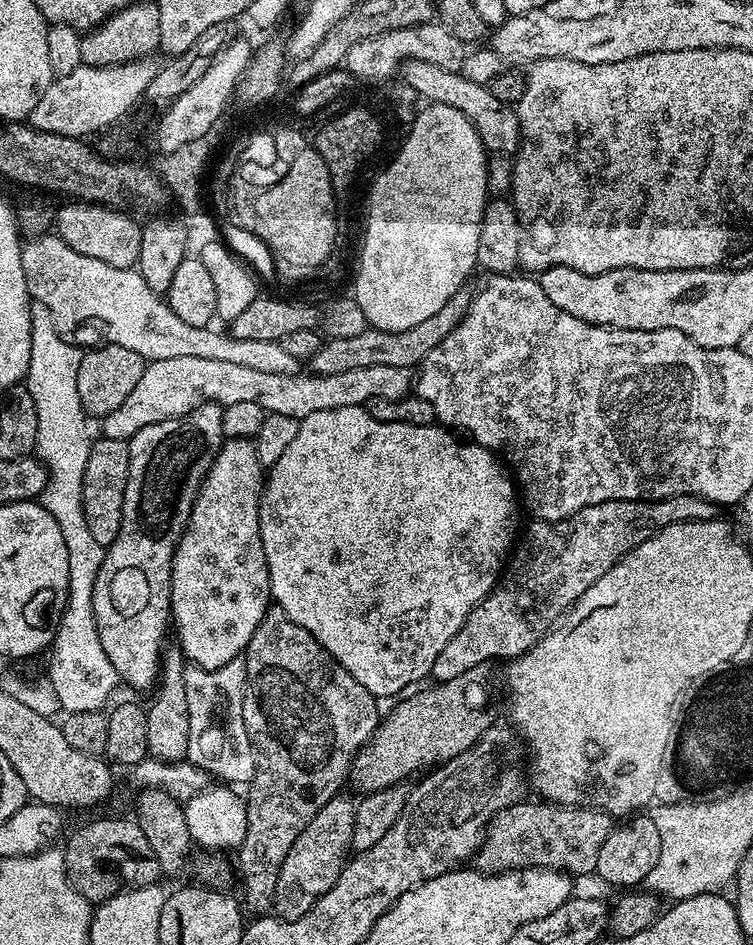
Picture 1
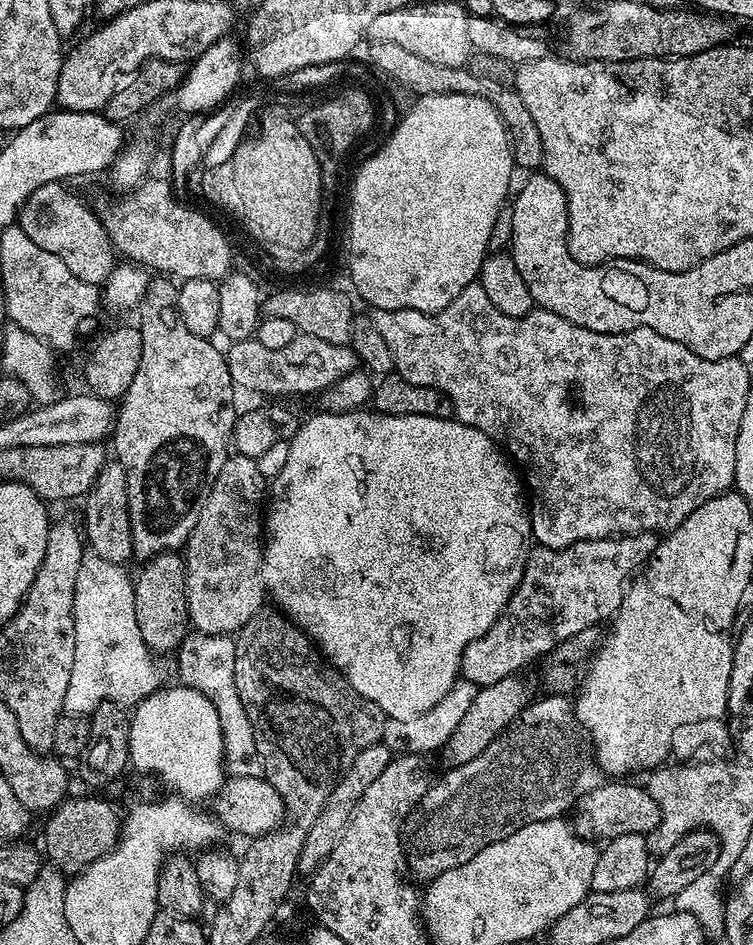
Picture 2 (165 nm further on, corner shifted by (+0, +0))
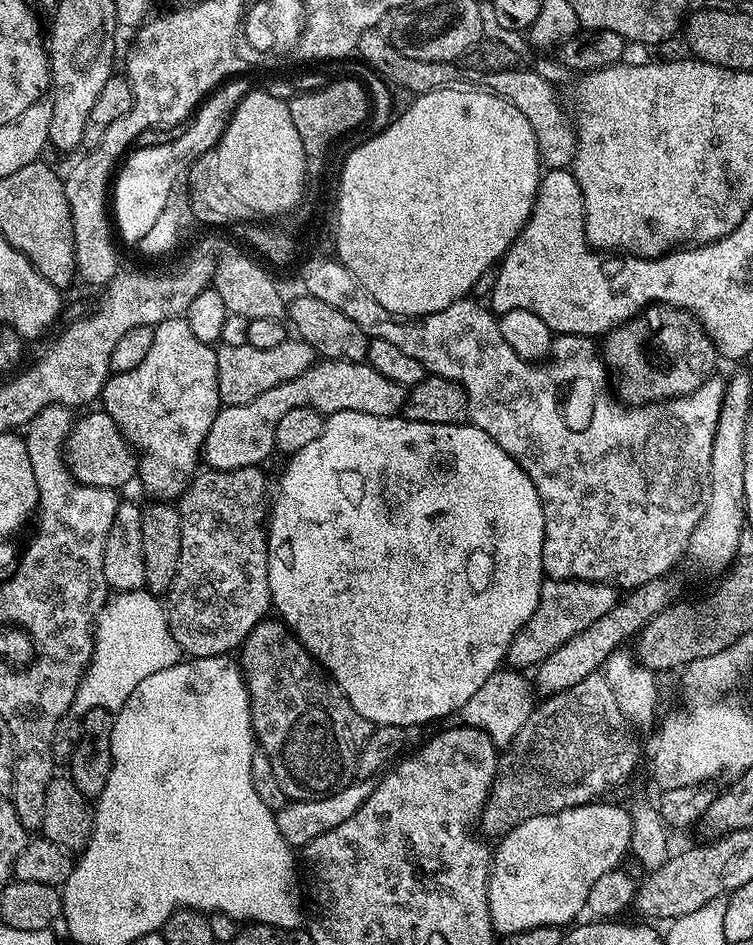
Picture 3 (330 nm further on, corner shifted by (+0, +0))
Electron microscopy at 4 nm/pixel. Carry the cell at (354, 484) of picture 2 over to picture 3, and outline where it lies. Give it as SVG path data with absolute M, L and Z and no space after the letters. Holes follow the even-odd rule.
M342 410L341 412L331 413L324 421L322 434L318 434L318 438L314 438L314 442L302 446L302 450L291 453L287 460L288 465L285 466L284 473L280 476L280 489L276 492L276 501L273 504L271 501L270 515L266 520L268 585L270 586L272 608L275 615L298 637L300 644L320 663L320 667L331 676L332 681L342 690L342 694L346 694L350 706L354 706L354 710L358 710L358 714L362 714L362 718L366 718L373 726L389 724L405 730L412 730L415 724L428 724L431 720L440 720L443 716L450 715L451 712L452 715L459 713L463 704L470 702L470 698L474 698L478 686L482 686L482 682L486 682L486 678L490 678L490 674L497 672L501 665L505 663L508 655L508 645L516 637L518 630L522 630L522 626L526 626L526 622L532 617L540 601L540 586L546 579L544 567L542 566L544 507L538 498L538 490L534 490L534 482L530 482L526 470L522 470L522 466L518 466L518 462L514 462L514 458L510 458L510 454L506 454L506 450L502 450L502 446L498 446L498 442L494 442L494 438L490 438L490 434L486 434L486 430L476 428L470 422L438 426L430 422L406 420L400 414L375 416L374 414L358 414L358 410Z

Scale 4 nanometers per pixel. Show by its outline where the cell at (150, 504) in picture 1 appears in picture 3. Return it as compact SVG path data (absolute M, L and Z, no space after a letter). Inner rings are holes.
M171 316L169 320L164 320L162 323L155 325L154 343L151 344L146 358L139 366L134 366L134 370L130 370L129 372L112 372L109 375L108 381L104 383L104 388L100 392L99 403L102 405L103 412L110 414L110 418L114 418L114 422L134 445L138 453L138 480L139 483L144 483L145 490L152 495L149 497L156 502L175 501L177 498L183 496L189 484L192 483L194 477L197 475L198 469L202 464L204 443L214 426L214 418L218 415L222 407L220 395L218 394L218 358L216 357L216 348L199 340L194 334L194 330L190 330L188 321L184 316Z

